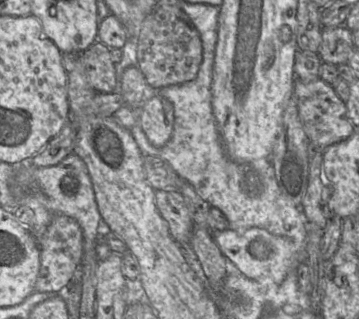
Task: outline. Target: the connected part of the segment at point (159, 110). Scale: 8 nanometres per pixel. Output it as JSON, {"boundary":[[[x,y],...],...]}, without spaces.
{"boundary":[[[159,94],[151,97],[142,105],[138,123],[153,146],[164,146],[173,132],[172,102]]]}

